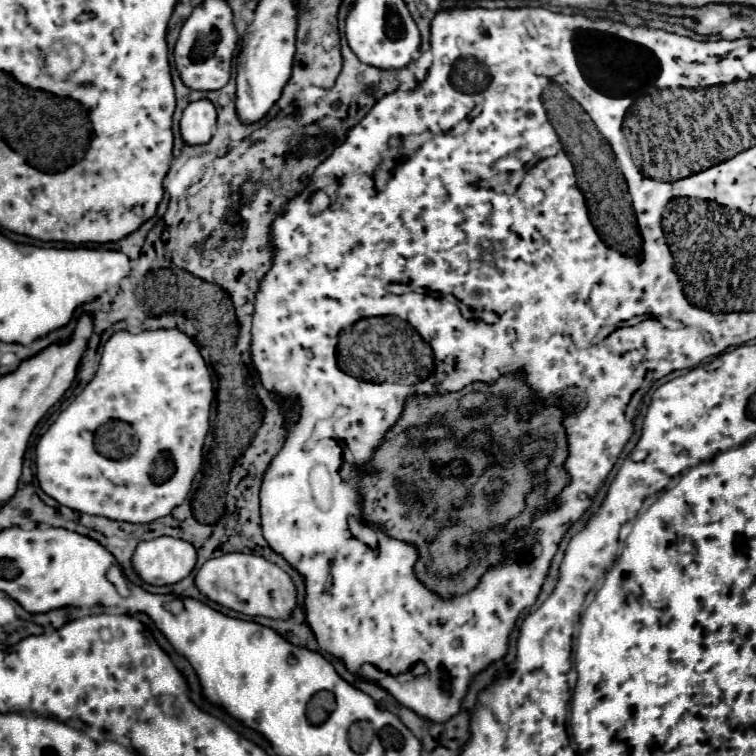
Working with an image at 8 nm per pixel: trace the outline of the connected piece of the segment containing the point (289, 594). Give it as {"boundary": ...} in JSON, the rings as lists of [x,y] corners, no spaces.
{"boundary":[[[227,553],[217,559],[211,559],[199,569],[195,585],[211,601],[251,617],[259,615],[271,619],[287,619],[297,607],[297,587],[291,581],[291,577],[275,563],[255,555]]]}

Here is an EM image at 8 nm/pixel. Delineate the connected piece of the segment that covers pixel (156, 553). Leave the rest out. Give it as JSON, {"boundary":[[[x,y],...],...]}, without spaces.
{"boundary":[[[157,537],[153,541],[141,541],[133,555],[133,567],[145,583],[151,585],[173,585],[183,581],[197,565],[197,551],[189,541],[175,537]]]}

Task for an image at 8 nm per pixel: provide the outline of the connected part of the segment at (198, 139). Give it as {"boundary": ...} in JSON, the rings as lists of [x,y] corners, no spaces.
{"boundary":[[[199,99],[187,105],[181,119],[181,137],[189,145],[207,143],[213,135],[217,121],[215,105],[209,99]]]}

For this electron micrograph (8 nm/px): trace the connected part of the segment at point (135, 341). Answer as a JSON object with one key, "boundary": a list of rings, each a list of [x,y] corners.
{"boundary":[[[155,329],[141,331],[137,335],[129,331],[113,333],[103,347],[103,357],[95,377],[75,397],[75,401],[59,413],[57,421],[37,443],[35,455],[39,487],[57,503],[79,513],[101,515],[113,521],[127,523],[151,523],[159,517],[165,517],[167,513],[171,513],[173,507],[183,503],[195,475],[201,471],[203,443],[209,433],[213,399],[215,391],[207,363],[199,353],[195,341],[183,331]]]}

